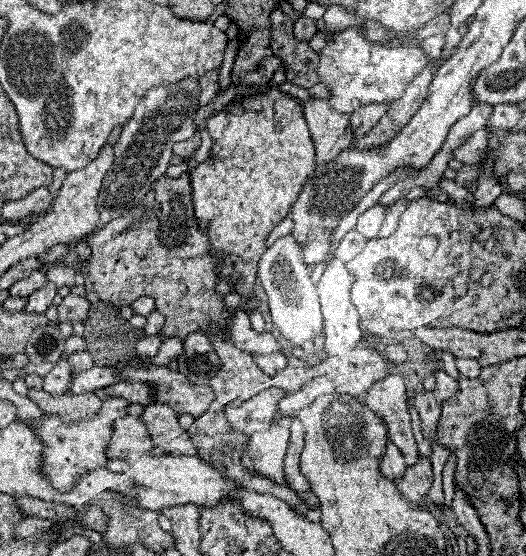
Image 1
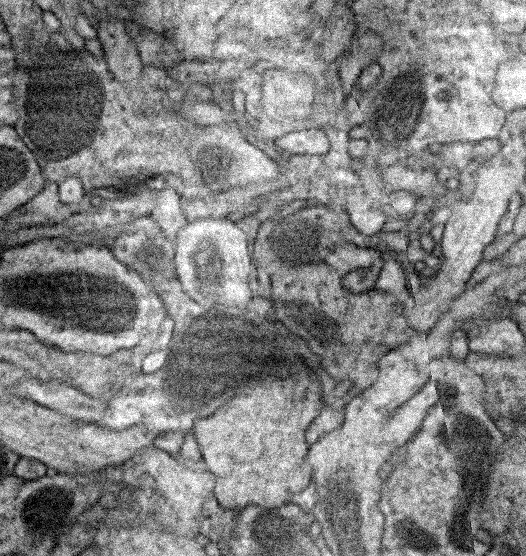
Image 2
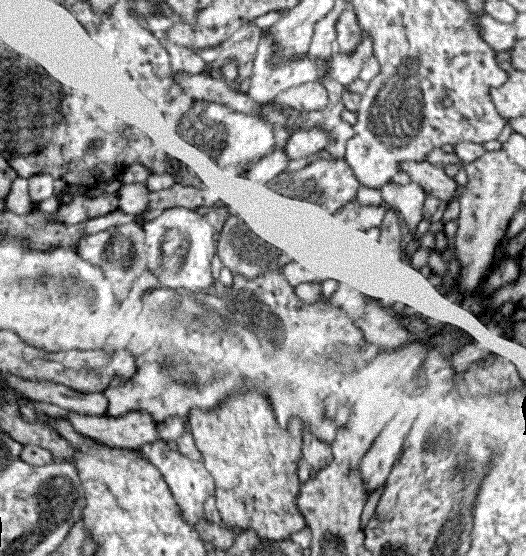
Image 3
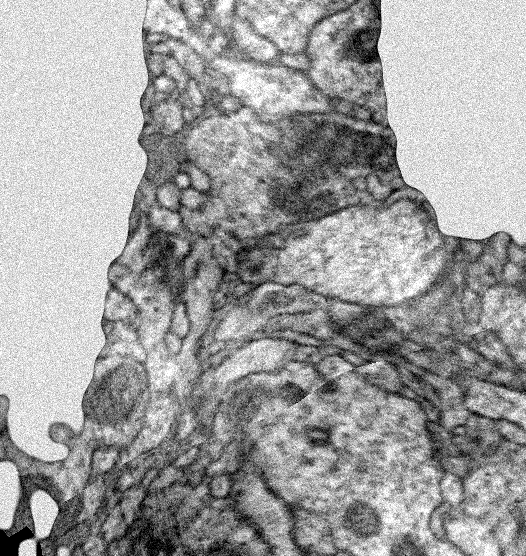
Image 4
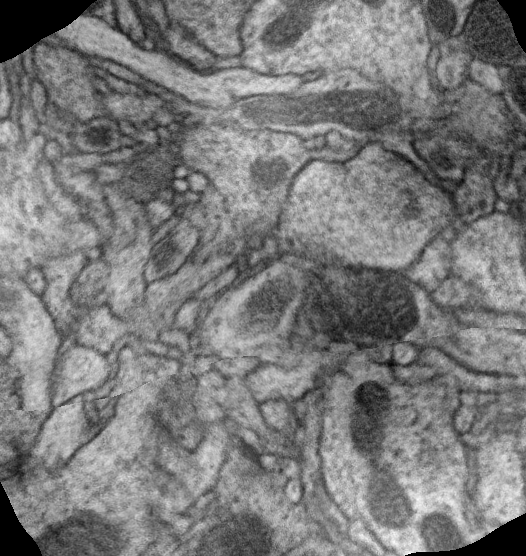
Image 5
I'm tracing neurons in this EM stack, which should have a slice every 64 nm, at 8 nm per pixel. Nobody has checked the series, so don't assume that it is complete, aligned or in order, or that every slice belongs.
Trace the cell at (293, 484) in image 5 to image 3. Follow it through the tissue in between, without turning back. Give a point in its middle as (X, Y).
(40, 187)

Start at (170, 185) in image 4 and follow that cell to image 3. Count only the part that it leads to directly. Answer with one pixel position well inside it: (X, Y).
(431, 64)

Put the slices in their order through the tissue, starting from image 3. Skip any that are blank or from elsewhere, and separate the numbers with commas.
3, 2, 5, 1, 4

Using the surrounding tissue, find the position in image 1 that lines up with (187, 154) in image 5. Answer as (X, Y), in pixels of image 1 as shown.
(114, 291)

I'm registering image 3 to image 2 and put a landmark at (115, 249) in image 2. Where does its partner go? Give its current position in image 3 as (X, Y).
(84, 247)

